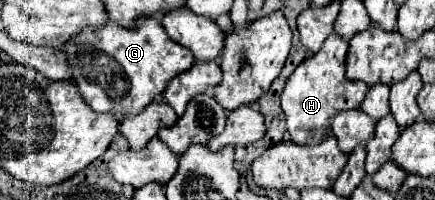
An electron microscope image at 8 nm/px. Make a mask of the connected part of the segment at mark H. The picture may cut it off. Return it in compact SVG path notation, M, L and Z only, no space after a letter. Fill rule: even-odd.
M330 34L326 38L322 50L314 54L312 58L306 58L298 64L298 68L288 78L284 90L282 90L282 110L286 114L286 126L296 144L310 144L320 142L326 136L326 128L330 128L330 118L348 108L358 108L368 86L364 82L350 82L346 78L346 58L348 42L342 40L340 34Z

